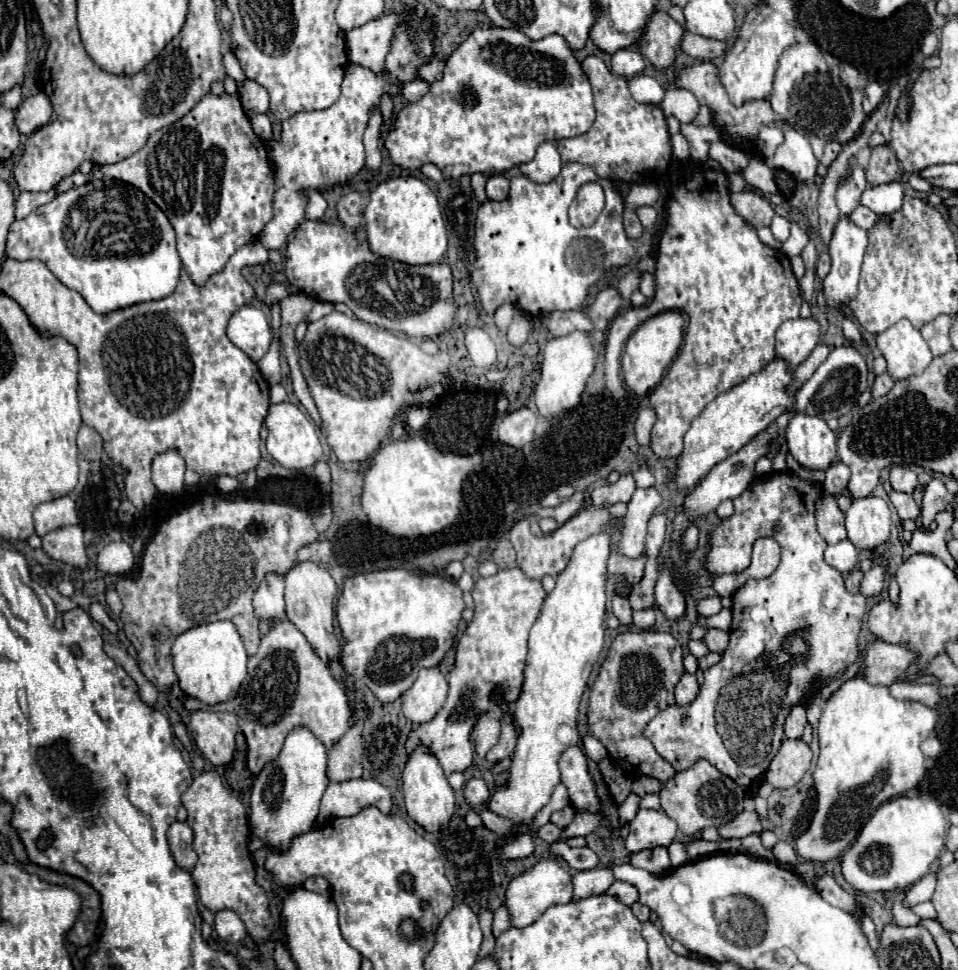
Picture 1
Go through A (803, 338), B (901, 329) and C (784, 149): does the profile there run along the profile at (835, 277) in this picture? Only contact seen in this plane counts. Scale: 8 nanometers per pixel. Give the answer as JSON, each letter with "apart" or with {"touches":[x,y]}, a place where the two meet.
{"A":"apart","B":"apart","C":"apart"}

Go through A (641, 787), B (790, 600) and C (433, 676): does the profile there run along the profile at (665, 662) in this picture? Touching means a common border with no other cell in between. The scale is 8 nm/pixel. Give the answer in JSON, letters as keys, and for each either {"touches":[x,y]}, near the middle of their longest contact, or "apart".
{"A":{"touches":[649,776]},"B":{"touches":[653,744]},"C":"apart"}

